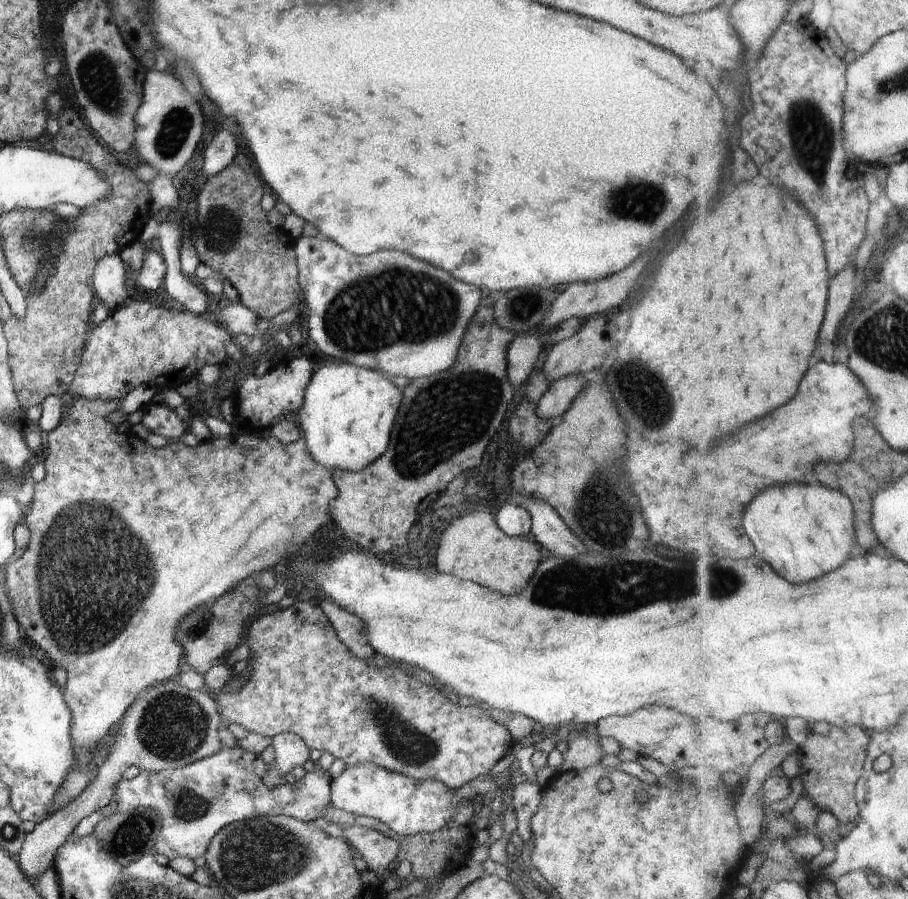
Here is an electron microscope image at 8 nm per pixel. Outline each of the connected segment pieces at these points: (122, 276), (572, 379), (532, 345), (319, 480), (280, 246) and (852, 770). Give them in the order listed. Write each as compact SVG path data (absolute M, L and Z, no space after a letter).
M119 253L106 255L95 265L91 285L93 293L100 298L101 303L114 312L127 302L126 296L126 267Z
M572 375L550 383L548 390L536 403L536 414L541 419L552 419L553 422L570 408L573 400L581 391L586 378L582 375Z
M535 335L514 337L506 351L507 377L513 388L523 386L532 376L542 345Z
M77 396L74 398L67 398L67 404L64 408L64 417L61 420L61 423L54 430L51 430L48 433L48 455L45 457L45 468L47 470L46 477L36 483L35 493L33 499L31 500L30 505L28 506L28 511L23 517L23 522L29 528L30 538L28 546L24 549L24 554L21 558L17 560L10 560L6 564L6 584L7 584L7 595L11 600L11 605L13 608L13 613L15 614L18 624L21 625L22 632L30 644L39 647L43 652L46 652L52 660L54 660L55 666L60 666L66 670L68 673L68 680L64 686L63 694L70 709L72 715L72 730L71 737L73 738L73 751L75 752L75 766L73 770L79 769L76 765L77 752L79 749L84 749L86 752L93 752L98 748L98 744L102 742L108 734L111 734L115 726L122 720L123 716L126 714L126 711L133 705L133 702L136 700L136 697L144 692L148 687L155 685L156 683L163 683L170 679L174 679L180 672L178 669L178 662L182 660L183 650L182 647L177 643L175 639L175 632L177 629L177 624L189 613L192 612L192 609L196 607L213 603L215 600L218 600L224 593L232 591L239 583L243 580L246 580L248 576L254 574L254 572L259 572L260 570L272 569L273 567L278 568L281 565L286 565L291 557L295 556L295 552L292 550L294 548L298 549L303 545L308 545L310 542L314 542L315 539L319 536L319 530L328 526L328 524L334 524L331 518L331 502L339 495L337 486L333 481L333 475L329 470L326 470L321 464L318 464L315 460L312 460L312 457L308 454L305 438L301 436L297 441L294 441L290 444L282 444L280 441L274 438L264 438L256 437L256 433L244 431L238 429L234 431L229 437L225 439L219 439L214 436L208 438L208 440L203 440L199 442L196 446L189 447L185 445L182 441L170 442L169 446L161 447L155 449L151 445L148 446L146 441L142 440L140 437L137 437L135 434L132 436L132 432L121 433L116 432L114 429L114 423L108 421L106 416L108 413L117 411L121 408L120 399L94 399L88 400L83 396Z
M238 152L220 174L200 181L200 216L191 241L202 263L228 278L240 293L241 304L266 320L296 302L298 269L294 239L267 219L261 198L266 184L260 180L252 154Z
M852 725L850 728L832 727L827 736L810 732L807 743L798 754L803 758L803 772L801 776L805 782L804 794L810 794L823 810L834 813L842 822L842 825L848 822L857 822L860 817L860 805L857 798L857 785L863 778L869 749L871 748L870 731L860 725Z

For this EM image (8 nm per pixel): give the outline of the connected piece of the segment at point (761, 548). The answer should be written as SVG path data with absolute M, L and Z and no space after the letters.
M788 483L768 488L748 507L744 526L747 536L755 542L758 554L768 561L786 580L803 585L818 581L830 573L842 569L860 552L856 536L857 508L855 502L841 490L823 485Z

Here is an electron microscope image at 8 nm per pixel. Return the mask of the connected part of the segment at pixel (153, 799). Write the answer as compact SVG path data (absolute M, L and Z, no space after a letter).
M234 747L217 752L215 755L199 760L181 769L168 769L160 772L140 771L131 780L125 780L113 787L114 801L118 802L115 813L127 813L140 807L152 807L161 814L162 825L154 853L164 854L166 858L186 857L196 860L207 851L211 840L216 833L227 824L246 820L260 815L283 815L297 818L303 821L323 822L323 812L332 806L330 802L331 776L328 769L319 767L318 761L314 761L312 772L306 773L298 780L289 780L285 784L268 788L264 785L264 776L272 765L266 763L260 755L253 756L242 747Z

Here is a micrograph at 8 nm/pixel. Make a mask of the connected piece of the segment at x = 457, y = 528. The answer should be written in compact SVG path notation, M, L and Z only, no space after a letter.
M493 511L473 512L456 517L441 532L436 554L436 568L442 574L456 576L502 594L516 594L528 586L541 563L541 547L532 538L512 538L502 532Z

